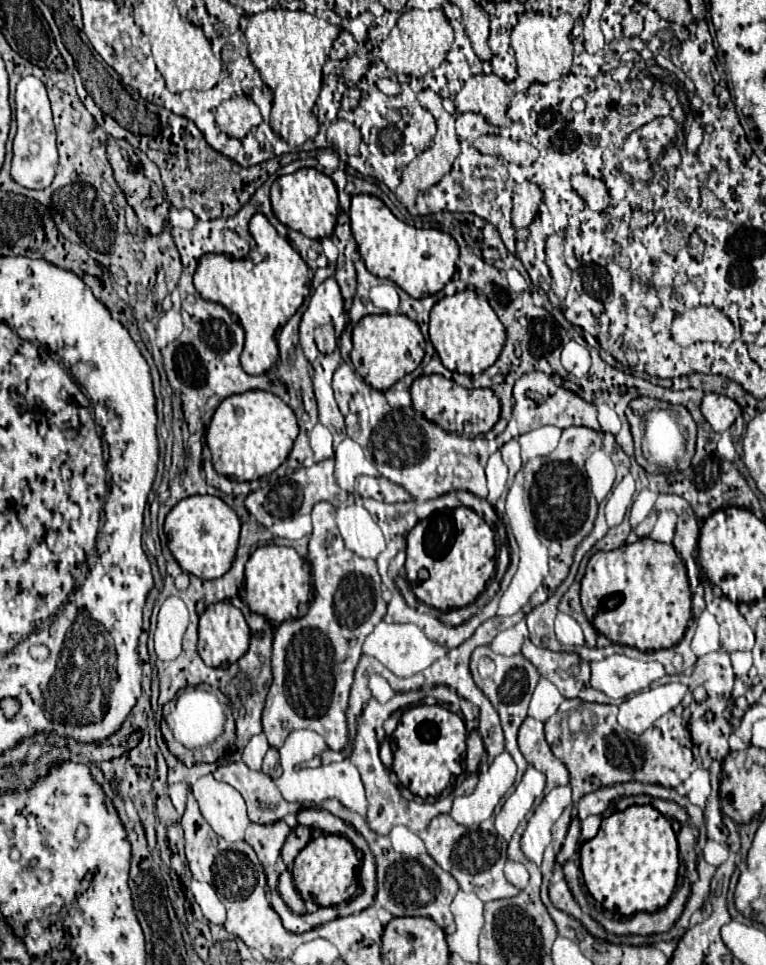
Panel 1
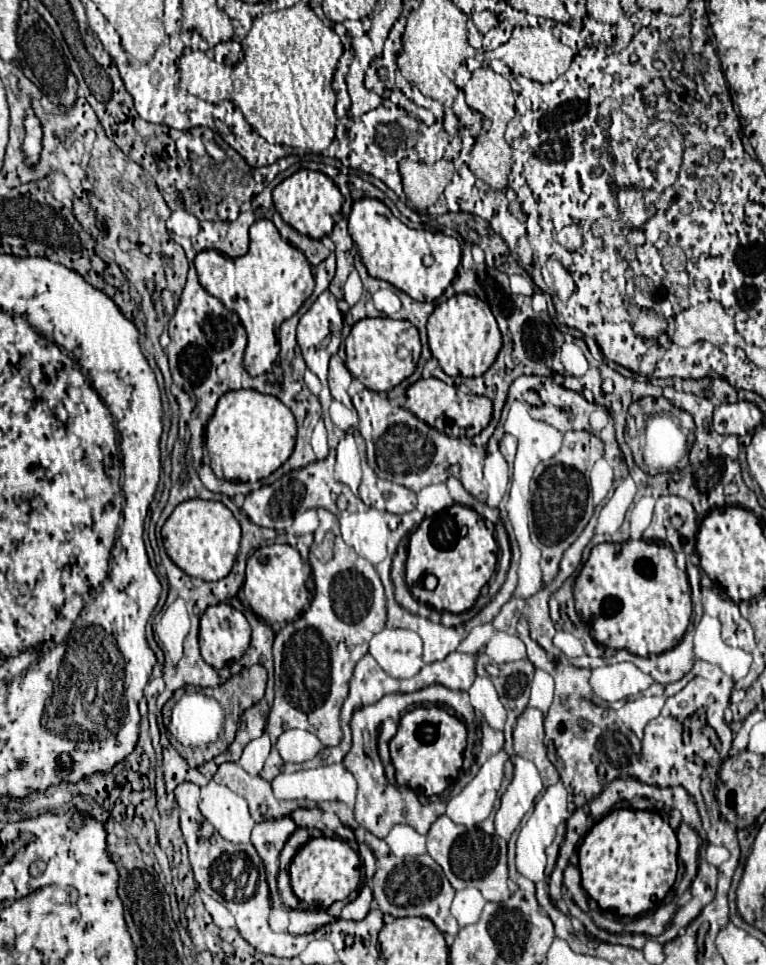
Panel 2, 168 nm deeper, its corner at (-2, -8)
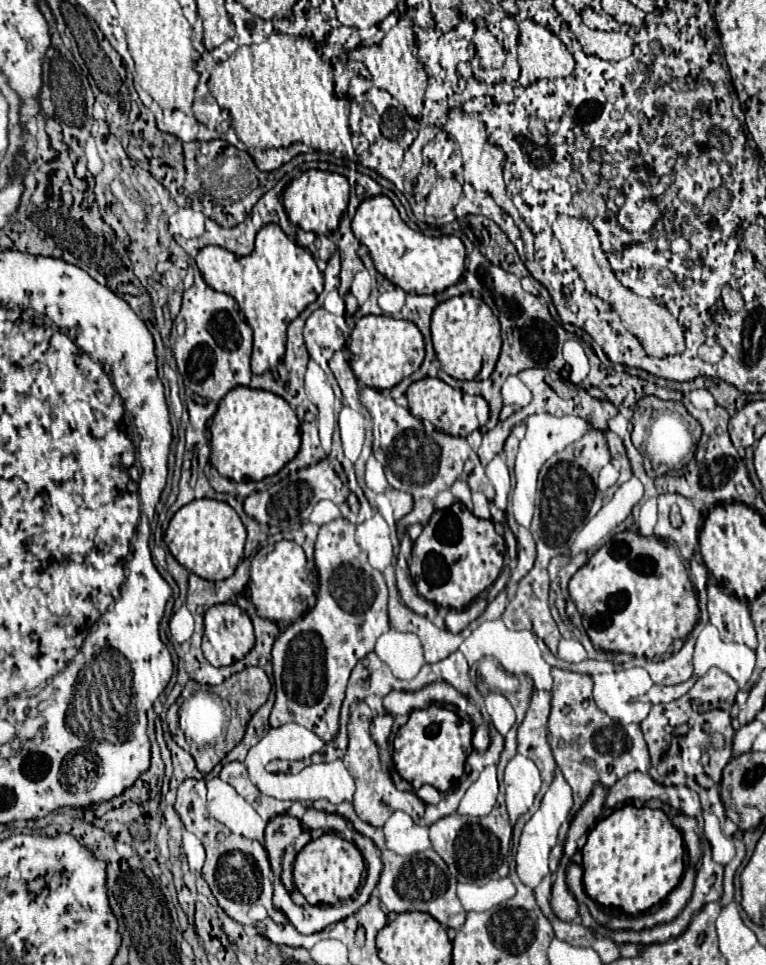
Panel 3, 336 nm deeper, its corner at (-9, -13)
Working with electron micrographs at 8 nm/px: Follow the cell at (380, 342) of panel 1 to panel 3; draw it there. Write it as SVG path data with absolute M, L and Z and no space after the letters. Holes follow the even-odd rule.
M362 316L350 334L350 366L356 378L374 390L390 390L414 374L424 360L424 338L416 324L392 316Z

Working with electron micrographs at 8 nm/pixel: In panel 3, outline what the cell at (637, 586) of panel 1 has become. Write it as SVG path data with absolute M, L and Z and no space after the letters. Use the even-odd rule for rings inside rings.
M624 530L616 534L608 544L590 556L590 560L572 576L568 584L570 596L584 618L586 632L594 646L606 652L628 652L652 660L664 654L672 654L678 640L686 640L698 622L698 598L684 568L674 542L660 540L656 536L640 536Z

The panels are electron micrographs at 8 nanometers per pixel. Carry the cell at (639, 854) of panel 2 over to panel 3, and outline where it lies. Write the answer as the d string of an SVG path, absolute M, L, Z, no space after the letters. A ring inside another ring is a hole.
M624 806L600 820L582 848L586 894L602 906L644 914L660 904L684 874L684 842L678 828L662 810Z

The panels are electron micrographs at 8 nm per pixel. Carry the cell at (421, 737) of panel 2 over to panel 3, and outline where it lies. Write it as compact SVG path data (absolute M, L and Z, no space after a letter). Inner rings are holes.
M428 706L414 710L408 722L398 730L394 738L394 764L398 774L418 790L424 784L434 786L440 792L448 792L452 782L464 776L464 764L472 752L472 726L460 720L452 710Z

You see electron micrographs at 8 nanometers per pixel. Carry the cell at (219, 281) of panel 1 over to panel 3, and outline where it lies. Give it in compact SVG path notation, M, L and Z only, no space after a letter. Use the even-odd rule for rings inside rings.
M266 224L256 234L256 248L250 256L236 258L220 246L206 246L198 252L196 264L206 284L218 292L232 296L246 316L254 332L252 372L264 374L274 370L286 352L288 324L312 304L324 288L322 272L316 268L314 256L292 242L278 224Z

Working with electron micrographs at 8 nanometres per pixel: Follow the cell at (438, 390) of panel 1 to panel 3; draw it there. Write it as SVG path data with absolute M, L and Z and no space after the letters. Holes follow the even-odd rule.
M424 378L424 380L414 382L408 388L406 396L410 402L410 412L416 418L428 420L434 424L436 430L442 430L452 436L464 438L464 436L472 434L474 430L480 430L482 426L486 426L486 422L490 418L490 406L488 406L488 402L484 402L482 396L470 396L460 390L454 390L452 386L448 386L440 378Z

